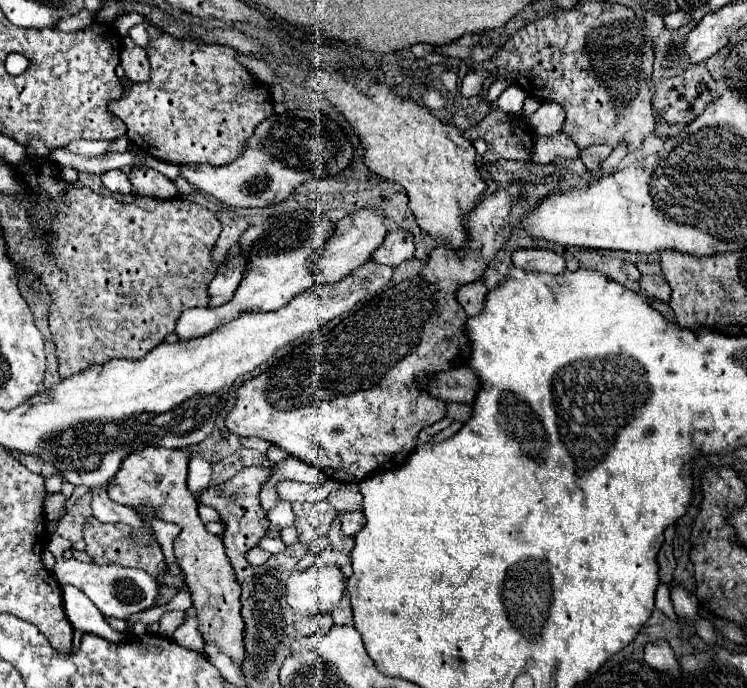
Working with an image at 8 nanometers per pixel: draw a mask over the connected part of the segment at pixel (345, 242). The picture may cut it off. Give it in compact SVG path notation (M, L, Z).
M373 208L359 210L339 220L335 224L335 232L331 240L327 240L327 244L323 244L323 252L315 256L315 272L323 272L323 284L339 282L343 276L347 276L351 270L359 268L371 258L373 250L383 242L385 234L387 234L387 228L383 226L383 216L379 210L373 210Z

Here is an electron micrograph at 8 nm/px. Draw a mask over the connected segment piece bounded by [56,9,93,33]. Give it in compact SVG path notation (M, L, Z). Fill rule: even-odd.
M83 9L76 15L59 20L56 26L63 32L76 32L87 27L88 24L92 21L92 16L92 13L86 9Z

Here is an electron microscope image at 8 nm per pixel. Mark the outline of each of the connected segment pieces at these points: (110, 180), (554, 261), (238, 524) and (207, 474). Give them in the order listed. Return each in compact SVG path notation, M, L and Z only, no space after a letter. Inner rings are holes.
M111 170L111 172L103 172L101 176L103 184L111 190L111 192L119 192L119 194L131 194L131 182L127 178L125 172L121 170Z
M521 248L511 254L511 262L517 268L523 270L535 270L535 272L549 272L549 274L561 274L565 270L565 258L541 248Z
M271 462L243 468L231 480L223 482L223 484L219 484L215 488L209 486L201 494L201 498L199 498L199 504L205 504L205 506L215 508L221 514L221 518L225 520L223 544L225 544L225 552L227 552L233 568L235 568L235 574L237 574L237 580L239 582L243 582L245 578L249 578L251 572L253 572L253 568L245 560L245 552L249 548L253 548L253 546L259 544L269 554L275 554L275 552L283 552L285 550L285 544L283 544L281 538L269 538L269 536L265 536L267 530L269 530L269 518L263 516L263 508L259 508L259 488L263 488L263 484L267 482L267 476L271 474L271 468L273 468Z
M201 456L191 458L187 488L189 488L189 492L191 492L191 496L195 500L199 498L199 494L203 492L203 488L209 486L209 478L211 478L211 464L207 460L203 460Z

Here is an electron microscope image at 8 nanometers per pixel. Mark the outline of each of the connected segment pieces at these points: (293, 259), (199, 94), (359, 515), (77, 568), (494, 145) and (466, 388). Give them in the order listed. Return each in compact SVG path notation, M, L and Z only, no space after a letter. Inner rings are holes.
M291 212L291 214L277 214L269 222L261 226L253 226L243 232L239 246L243 254L249 258L247 274L241 280L235 296L219 306L219 308L191 308L181 314L177 320L177 334L181 340L205 336L219 326L239 318L243 312L269 312L279 310L285 306L293 296L297 296L303 290L309 290L315 286L317 276L311 272L311 254L315 252L317 244L311 244L309 238L317 226L323 226L325 236L329 238L333 232L333 224L325 224L319 216L311 212Z
M145 22L149 32L147 56L151 62L151 76L143 84L131 84L121 100L109 104L109 110L127 124L129 140L149 156L171 164L211 164L223 166L235 160L245 140L251 136L257 124L273 114L273 98L269 86L251 76L241 64L237 64L237 52L231 46L205 44L199 38L177 38L163 32L151 22Z
M343 512L341 522L343 522L343 532L347 536L355 536L365 526L365 514L363 512Z
M57 533L49 537L47 549L52 552L55 559L57 558L57 562L53 566L53 574L55 574L59 584L77 586L81 592L87 594L87 598L91 602L95 602L95 606L101 610L101 614L115 616L115 618L121 618L121 620L127 620L129 616L153 606L153 600L157 596L157 584L147 572L135 570L135 568L125 568L125 566L119 566L119 564L99 566L99 564L93 564L93 562L83 564L83 562L74 558L66 560L63 553L71 547L72 543Z
M491 106L487 116L467 128L463 132L467 140L483 138L487 142L487 152L483 154L485 162L497 162L497 160L521 160L529 162L537 134L533 128L513 114L505 114L503 110L497 110Z
M455 368L449 372L439 372L425 382L425 390L445 402L473 404L479 390L479 380L471 368Z

